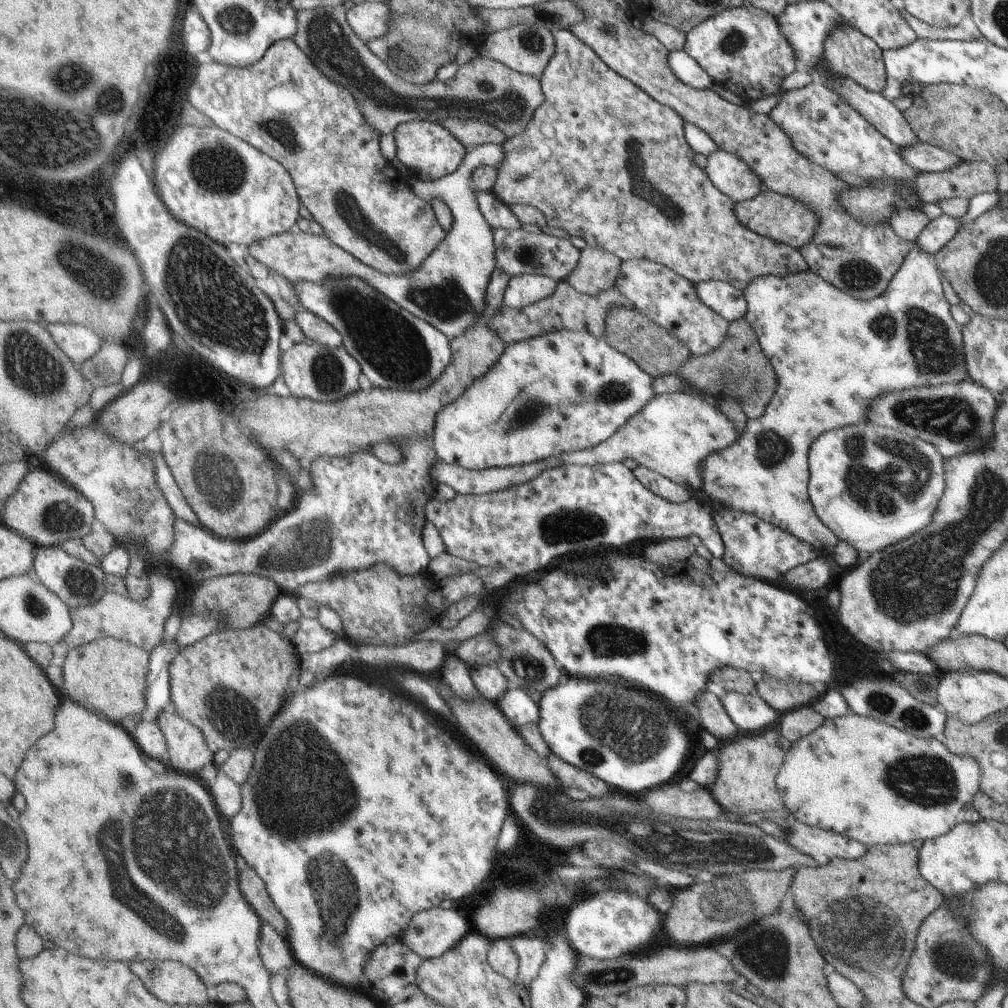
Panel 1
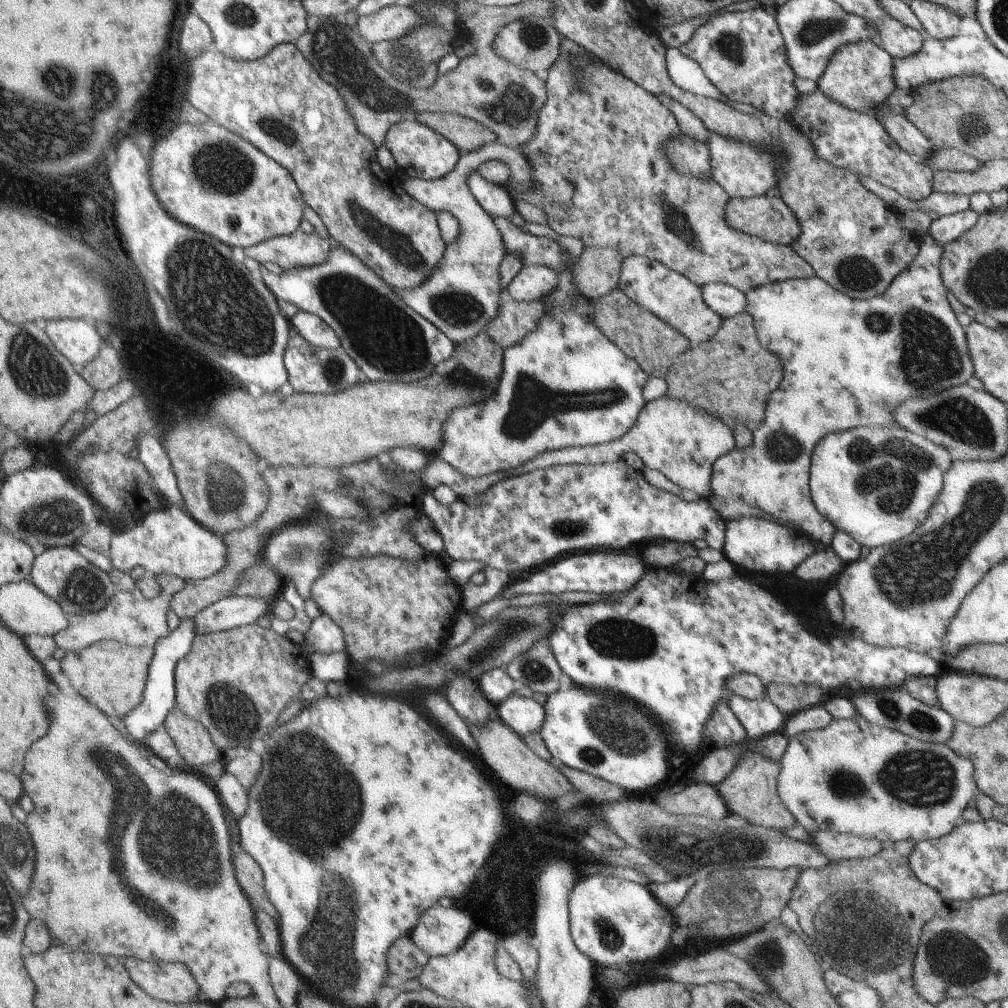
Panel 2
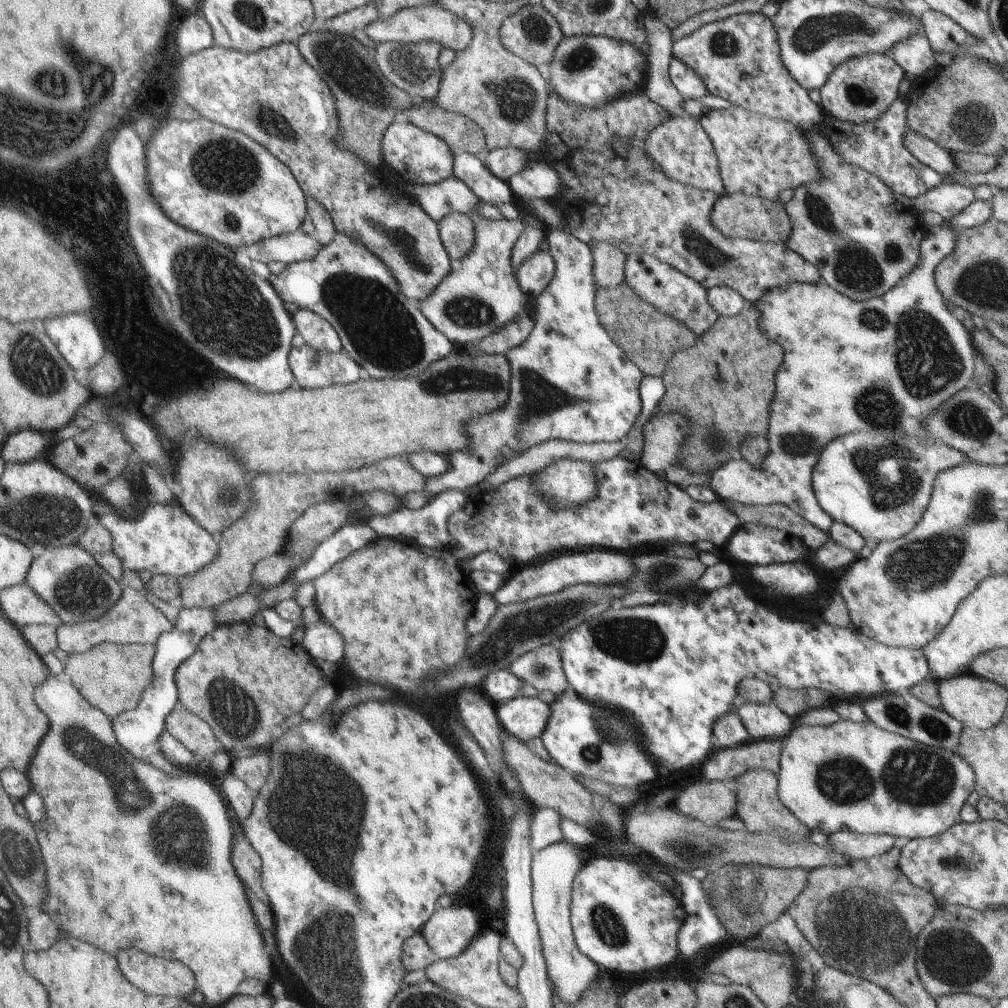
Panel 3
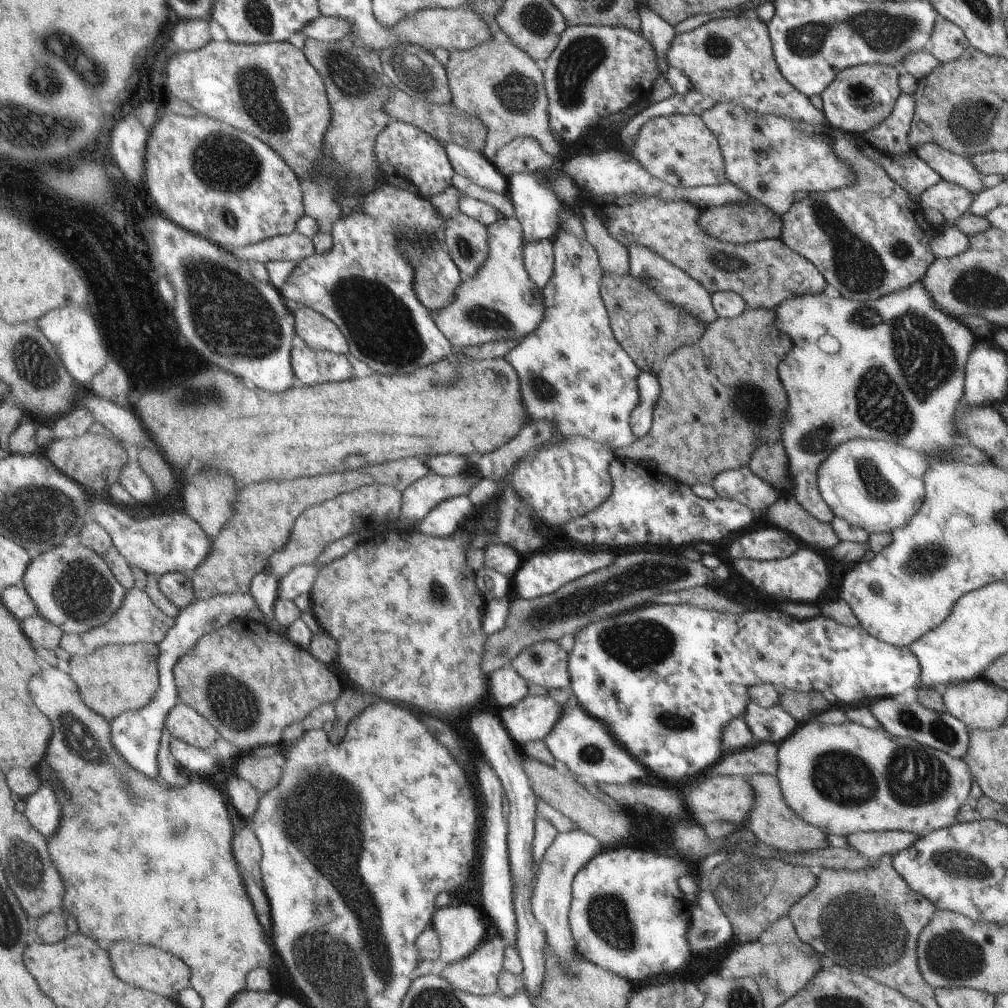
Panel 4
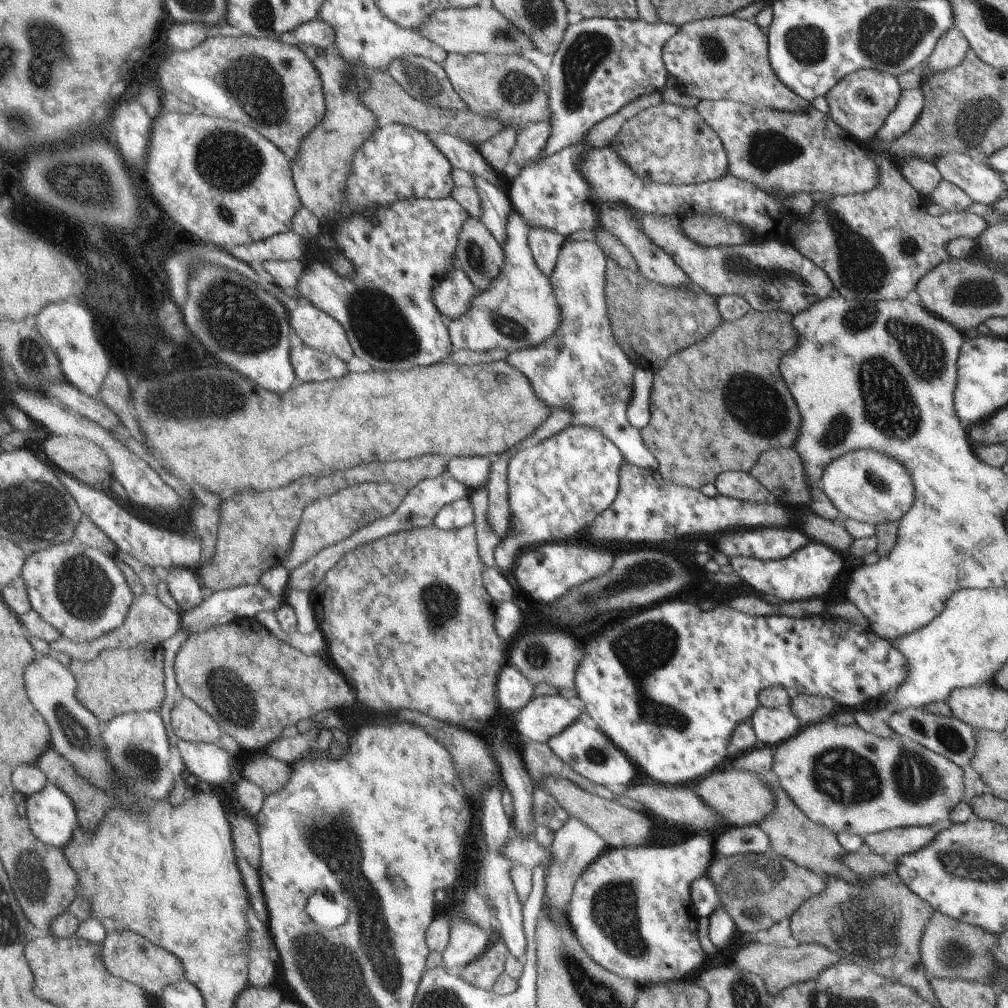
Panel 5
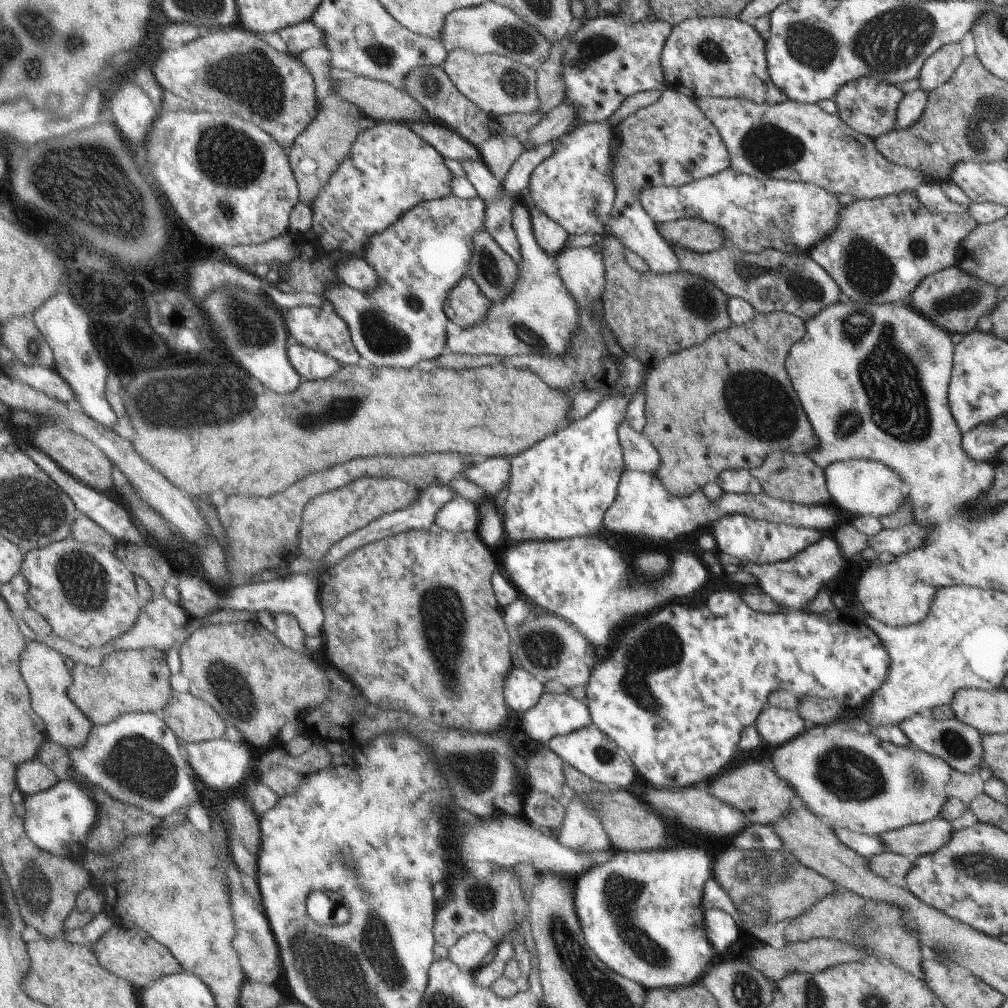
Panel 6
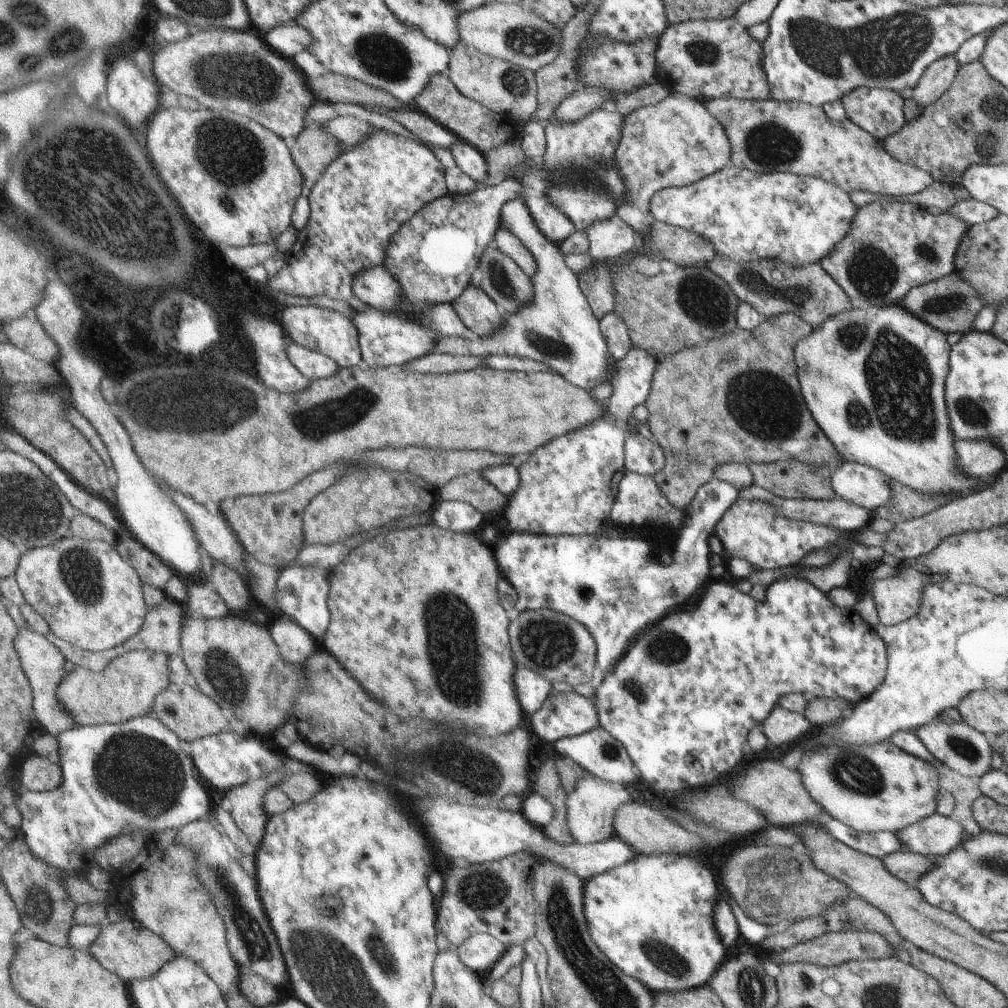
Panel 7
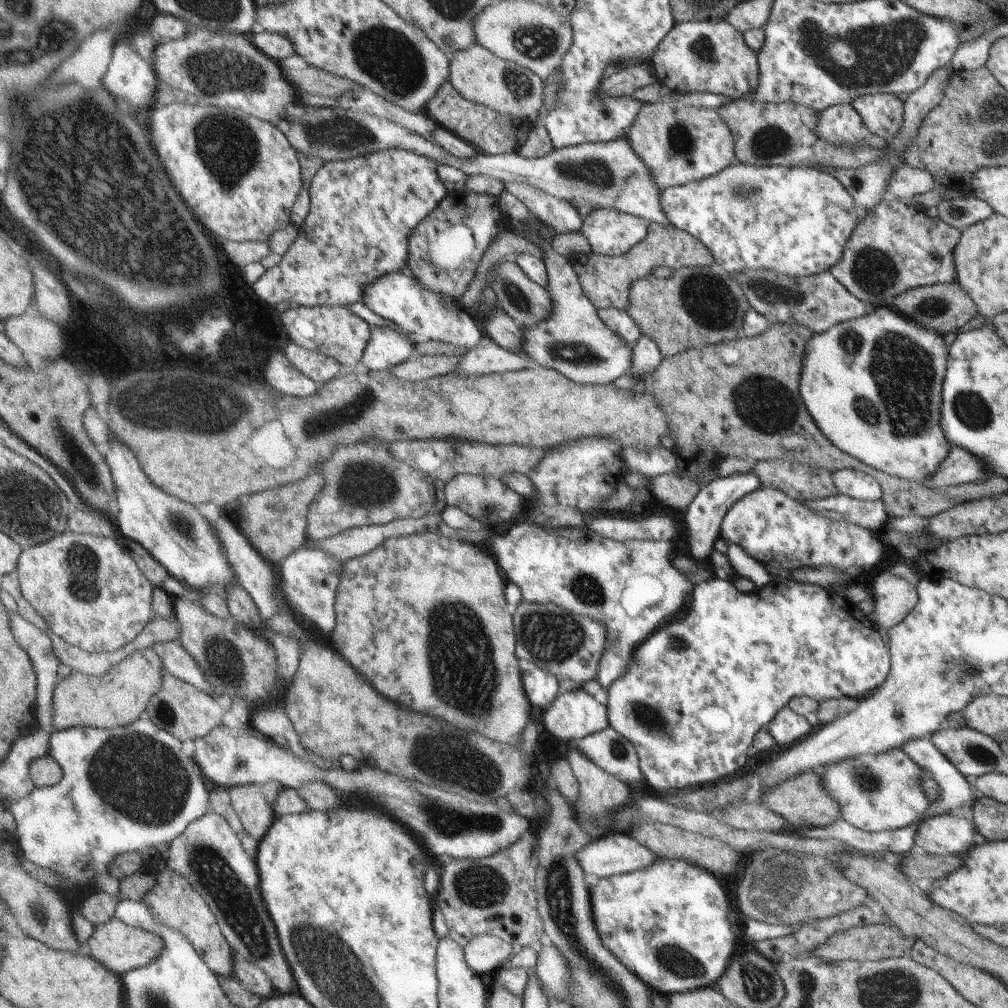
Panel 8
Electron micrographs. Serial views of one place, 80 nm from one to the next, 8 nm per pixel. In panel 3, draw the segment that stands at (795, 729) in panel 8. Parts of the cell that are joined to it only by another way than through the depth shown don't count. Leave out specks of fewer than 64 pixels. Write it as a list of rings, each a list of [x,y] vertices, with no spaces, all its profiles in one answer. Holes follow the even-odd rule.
[[[772,699],[765,704],[740,700],[736,712],[750,740],[753,741],[784,739],[794,726],[792,718],[789,718]]]

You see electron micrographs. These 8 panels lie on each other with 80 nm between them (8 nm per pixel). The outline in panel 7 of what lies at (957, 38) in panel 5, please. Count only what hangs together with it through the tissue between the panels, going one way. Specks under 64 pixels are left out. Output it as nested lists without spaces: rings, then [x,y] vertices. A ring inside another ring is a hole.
[[[954,54],[942,56],[940,59],[929,63],[923,72],[923,78],[919,80],[913,89],[912,99],[922,110],[930,105],[945,90],[949,90],[951,81],[958,69]]]

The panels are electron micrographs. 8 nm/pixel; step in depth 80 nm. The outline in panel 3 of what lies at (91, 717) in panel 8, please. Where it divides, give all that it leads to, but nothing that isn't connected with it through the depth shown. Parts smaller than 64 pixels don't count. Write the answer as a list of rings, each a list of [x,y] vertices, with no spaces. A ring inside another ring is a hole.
[[[101,643],[87,654],[69,654],[64,671],[80,693],[110,719],[135,710],[154,677],[156,645]]]

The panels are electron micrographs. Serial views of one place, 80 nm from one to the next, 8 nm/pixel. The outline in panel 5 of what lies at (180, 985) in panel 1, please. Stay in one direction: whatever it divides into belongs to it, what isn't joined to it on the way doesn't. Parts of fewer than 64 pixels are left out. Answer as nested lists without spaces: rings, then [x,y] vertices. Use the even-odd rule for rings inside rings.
[[[131,931],[109,932],[105,939],[103,956],[110,973],[144,988],[153,998],[159,998],[162,992],[172,984],[187,979],[185,966],[178,956],[163,947],[152,944],[149,939]]]

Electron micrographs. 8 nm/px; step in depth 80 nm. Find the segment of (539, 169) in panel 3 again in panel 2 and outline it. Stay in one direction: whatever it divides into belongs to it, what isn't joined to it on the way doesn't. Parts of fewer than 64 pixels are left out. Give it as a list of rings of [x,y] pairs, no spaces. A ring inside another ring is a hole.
[[[487,142],[475,151],[461,155],[459,162],[439,179],[408,177],[402,182],[404,191],[428,209],[449,211],[457,219],[460,234],[457,233],[456,239],[445,245],[443,260],[436,264],[433,272],[429,270],[424,283],[413,288],[391,288],[413,312],[434,324],[454,344],[480,334],[494,320],[494,316],[499,315],[503,304],[500,300],[501,286],[498,283],[498,266],[505,255],[501,238],[493,225],[492,217],[484,212],[468,187],[470,173],[486,161],[500,161],[507,166],[507,182],[516,192],[527,192],[533,187],[531,170],[519,150],[497,142]]]

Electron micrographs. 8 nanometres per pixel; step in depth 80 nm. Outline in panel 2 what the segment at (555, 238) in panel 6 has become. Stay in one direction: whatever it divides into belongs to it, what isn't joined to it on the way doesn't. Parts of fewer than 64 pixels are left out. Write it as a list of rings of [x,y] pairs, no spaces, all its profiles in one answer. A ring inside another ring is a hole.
[[[523,267],[505,287],[515,302],[528,303],[547,297],[558,283],[558,276],[547,267]]]

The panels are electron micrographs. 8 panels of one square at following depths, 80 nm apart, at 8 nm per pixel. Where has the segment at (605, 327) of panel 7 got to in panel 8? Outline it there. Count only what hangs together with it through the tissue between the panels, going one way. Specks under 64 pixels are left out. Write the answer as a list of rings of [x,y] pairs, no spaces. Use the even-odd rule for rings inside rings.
[[[598,308],[596,313],[603,325],[617,336],[625,348],[631,348],[639,338],[640,332],[637,325],[631,320],[631,317],[623,310],[618,308]]]

